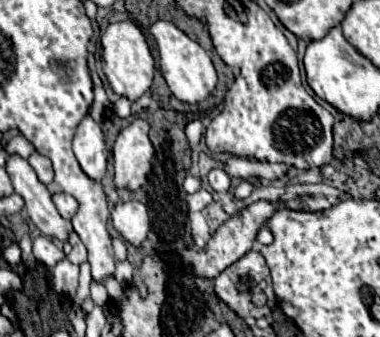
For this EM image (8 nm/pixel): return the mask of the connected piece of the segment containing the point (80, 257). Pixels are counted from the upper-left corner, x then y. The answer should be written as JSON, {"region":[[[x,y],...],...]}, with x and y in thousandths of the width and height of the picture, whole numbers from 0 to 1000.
{"region":[[[184,721],[189,727],[189,751],[179,757],[179,769],[189,780],[226,780],[226,733],[216,721]]]}

